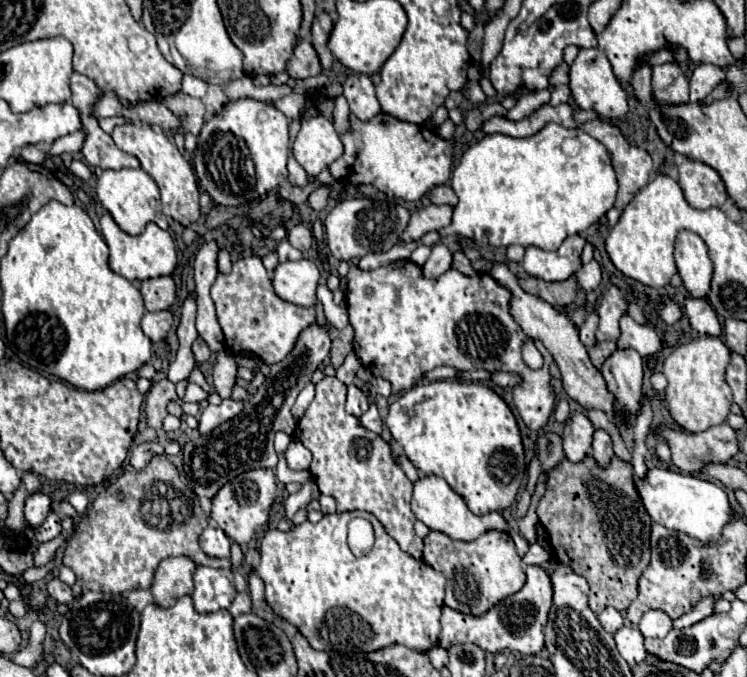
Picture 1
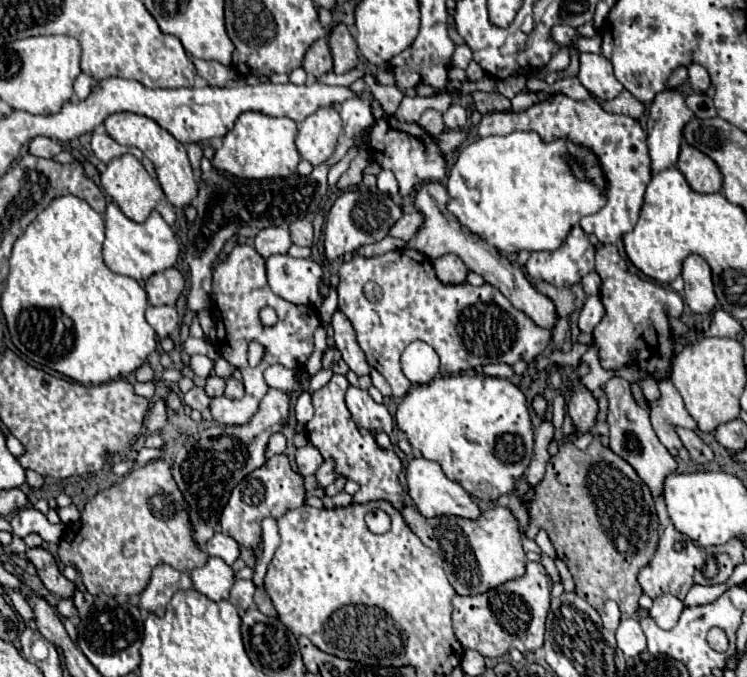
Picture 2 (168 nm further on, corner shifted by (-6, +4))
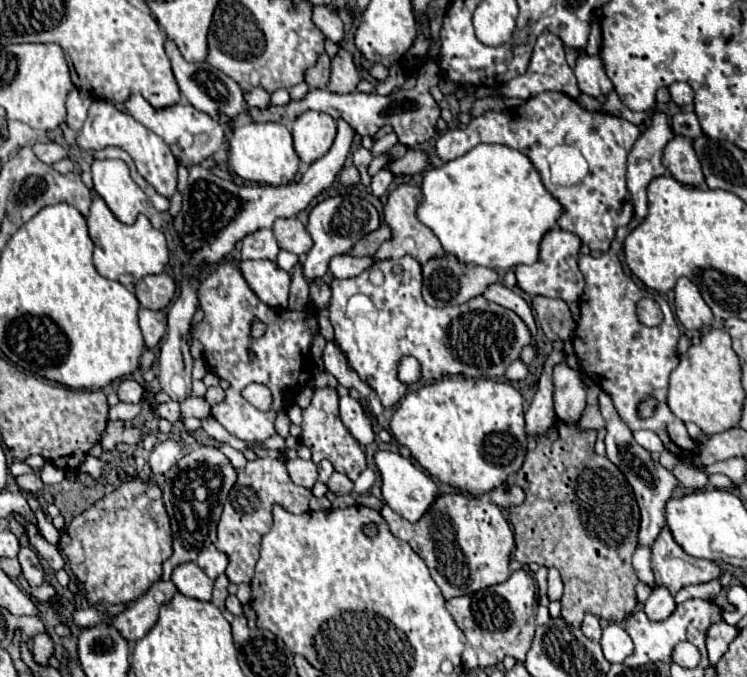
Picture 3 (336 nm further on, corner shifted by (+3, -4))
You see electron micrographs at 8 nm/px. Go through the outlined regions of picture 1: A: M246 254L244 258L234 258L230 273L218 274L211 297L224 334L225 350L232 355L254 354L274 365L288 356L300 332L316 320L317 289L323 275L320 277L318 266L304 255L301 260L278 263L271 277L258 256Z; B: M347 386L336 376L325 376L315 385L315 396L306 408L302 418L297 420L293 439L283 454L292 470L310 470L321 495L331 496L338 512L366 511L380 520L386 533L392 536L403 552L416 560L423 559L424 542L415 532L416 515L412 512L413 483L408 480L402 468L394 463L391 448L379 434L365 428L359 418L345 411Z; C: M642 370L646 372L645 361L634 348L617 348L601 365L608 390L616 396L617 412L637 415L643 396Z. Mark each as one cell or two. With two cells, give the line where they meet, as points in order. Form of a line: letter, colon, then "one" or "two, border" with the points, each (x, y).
A: two, border (271, 277), (273, 289), (280, 296), (293, 303), (315, 307)
B: two, border (293, 437), (311, 454), (309, 469)
C: one

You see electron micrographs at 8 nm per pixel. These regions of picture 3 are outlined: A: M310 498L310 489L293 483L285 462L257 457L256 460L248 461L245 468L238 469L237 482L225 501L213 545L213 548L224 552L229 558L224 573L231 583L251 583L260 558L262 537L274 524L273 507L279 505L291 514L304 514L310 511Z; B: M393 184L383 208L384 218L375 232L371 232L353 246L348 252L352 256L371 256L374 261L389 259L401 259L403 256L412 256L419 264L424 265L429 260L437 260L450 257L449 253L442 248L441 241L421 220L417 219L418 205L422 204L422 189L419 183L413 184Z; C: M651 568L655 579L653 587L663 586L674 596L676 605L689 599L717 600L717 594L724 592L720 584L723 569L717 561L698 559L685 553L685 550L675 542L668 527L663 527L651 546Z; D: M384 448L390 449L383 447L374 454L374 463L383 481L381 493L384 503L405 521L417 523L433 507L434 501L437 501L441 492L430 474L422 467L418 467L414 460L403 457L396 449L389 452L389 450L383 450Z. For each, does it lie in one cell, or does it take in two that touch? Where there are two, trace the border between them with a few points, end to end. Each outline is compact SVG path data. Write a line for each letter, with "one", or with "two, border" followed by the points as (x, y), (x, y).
A: one
B: two, border (383, 221), (389, 229), (390, 236), (376, 250), (374, 256)
C: two, border (718, 579), (685, 585), (675, 596)
D: one

